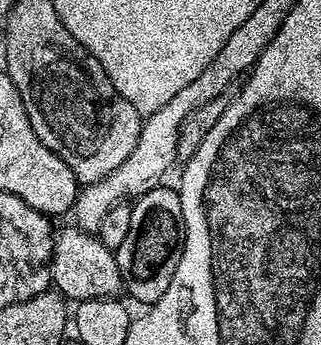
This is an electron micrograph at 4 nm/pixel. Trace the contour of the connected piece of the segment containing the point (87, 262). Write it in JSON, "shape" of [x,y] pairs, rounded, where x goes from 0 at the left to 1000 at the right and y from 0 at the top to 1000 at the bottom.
{"shape":[[[215,661],[196,675],[190,667],[168,690],[168,748],[156,765],[165,835],[231,878],[327,861],[364,864],[386,829],[358,725],[324,716],[290,672]]]}

